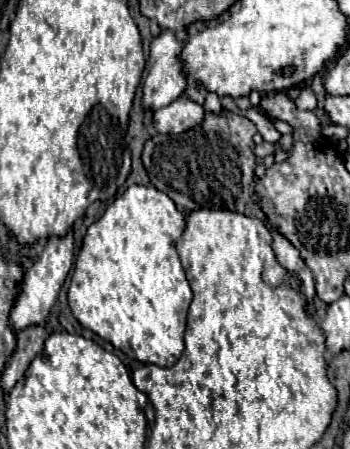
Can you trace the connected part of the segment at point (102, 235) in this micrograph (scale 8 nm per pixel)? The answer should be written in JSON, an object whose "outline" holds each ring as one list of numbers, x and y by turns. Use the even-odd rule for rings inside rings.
{"outline":[[130,186,122,196,118,196,102,218,87,229,82,248,76,256,72,284,68,288,68,304,74,318,131,358,156,366,174,366,184,350,182,338,186,330,186,314,193,298,174,248,184,226,184,216,176,210,174,202,154,186]]}

